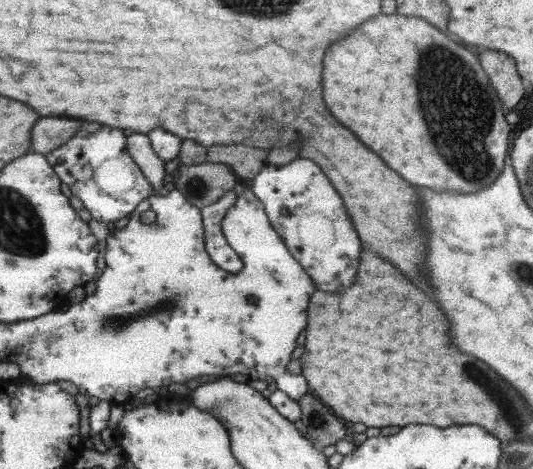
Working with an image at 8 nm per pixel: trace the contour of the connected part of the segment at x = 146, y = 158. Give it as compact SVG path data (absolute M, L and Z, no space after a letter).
M138 132L128 133L126 149L153 189L158 191L162 188L167 174L164 169L165 162L156 155L149 137Z

